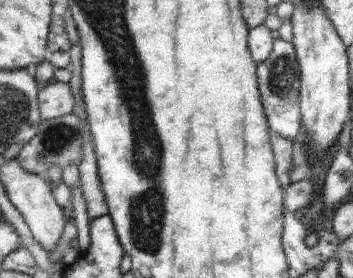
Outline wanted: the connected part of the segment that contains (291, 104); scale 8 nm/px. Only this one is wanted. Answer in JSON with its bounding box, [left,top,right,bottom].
[257,39,302,140]

